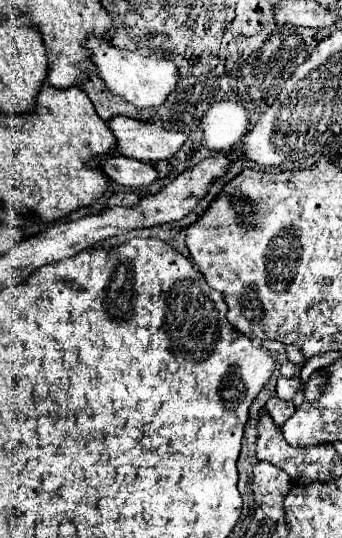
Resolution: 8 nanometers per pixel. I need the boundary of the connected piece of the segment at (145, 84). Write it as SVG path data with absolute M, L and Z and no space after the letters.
M89 35L89 39L85 41L85 49L91 51L91 61L95 63L97 75L105 83L105 87L139 109L159 107L179 81L177 67L171 61L153 61L149 57L141 57L139 53L133 53L129 49L115 47L105 37Z

